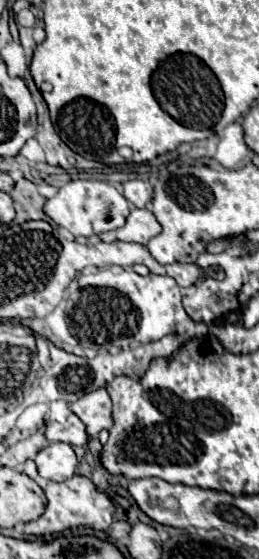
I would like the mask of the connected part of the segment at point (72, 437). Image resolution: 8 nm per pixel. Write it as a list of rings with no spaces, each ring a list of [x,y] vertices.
[[[72,413],[68,415],[68,419],[64,423],[58,421],[48,421],[46,423],[46,439],[48,441],[64,441],[68,445],[86,445],[88,441],[88,433],[84,423],[80,423],[80,419]]]

